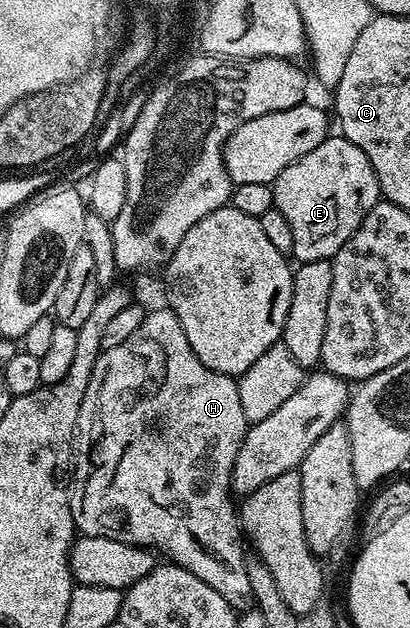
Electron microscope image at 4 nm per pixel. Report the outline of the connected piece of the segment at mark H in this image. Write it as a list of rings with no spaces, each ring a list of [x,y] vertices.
[[[169,308],[162,309],[163,310],[155,310],[152,314],[151,311],[144,313],[143,323],[137,328],[137,332],[133,332],[133,336],[129,336],[129,340],[123,341],[122,344],[113,344],[113,348],[109,348],[108,350],[100,349],[97,364],[93,364],[93,374],[89,376],[89,384],[85,388],[85,396],[79,405],[79,415],[77,416],[77,424],[75,425],[75,440],[73,443],[73,477],[69,482],[69,505],[71,507],[71,515],[75,521],[76,531],[78,531],[80,535],[88,534],[89,536],[105,536],[109,540],[121,540],[125,544],[144,547],[159,556],[164,554],[164,556],[167,557],[164,559],[170,560],[174,565],[185,568],[189,572],[193,572],[193,576],[205,580],[205,584],[209,584],[209,588],[213,588],[217,592],[221,592],[221,596],[225,596],[225,600],[235,611],[242,612],[244,610],[252,609],[253,601],[251,597],[249,577],[246,572],[248,557],[246,555],[243,556],[243,546],[245,550],[245,535],[241,529],[236,503],[231,503],[231,498],[233,499],[233,491],[231,489],[233,468],[235,467],[235,461],[237,460],[237,452],[241,448],[243,437],[247,435],[247,427],[249,425],[247,417],[245,416],[245,408],[241,408],[239,384],[230,374],[213,372],[213,368],[205,368],[205,364],[201,364],[201,360],[197,360],[197,352],[193,352],[193,348],[189,348],[189,340],[185,340],[185,328],[181,328],[181,320],[177,320],[177,316]]]

